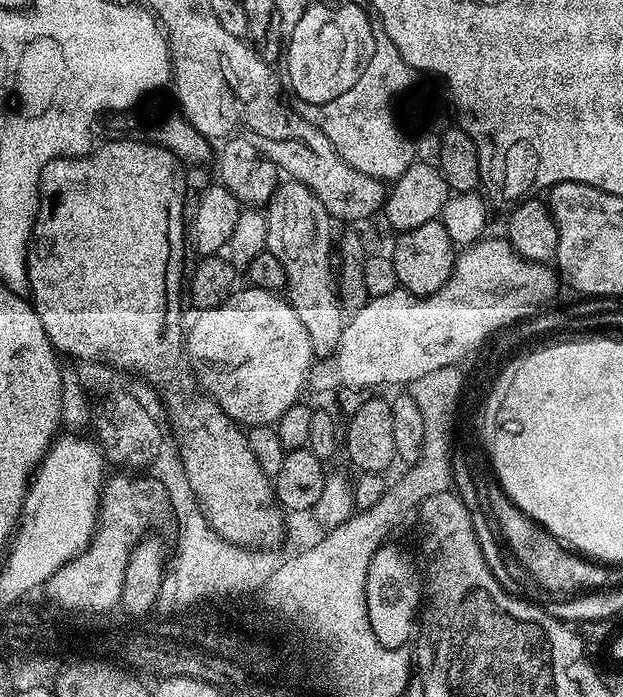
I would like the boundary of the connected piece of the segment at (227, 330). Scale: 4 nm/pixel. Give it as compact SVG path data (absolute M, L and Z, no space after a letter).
M244 286L241 292L239 290L233 291L229 298L223 304L218 305L217 308L201 311L196 317L198 318L193 322L192 329L189 327L186 332L186 348L190 356L192 352L192 368L196 371L197 382L201 384L199 387L211 396L212 401L233 422L247 426L249 429L275 425L276 421L282 418L282 414L286 414L286 410L290 410L290 406L294 406L303 397L300 395L304 392L304 383L307 382L308 376L310 380L314 372L314 363L312 364L314 353L312 347L308 345L308 335L304 332L302 322L298 322L298 314L294 314L294 310L288 305L287 299L283 295L268 292L264 288Z

